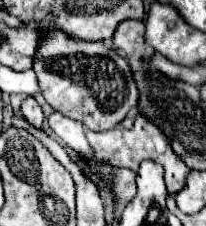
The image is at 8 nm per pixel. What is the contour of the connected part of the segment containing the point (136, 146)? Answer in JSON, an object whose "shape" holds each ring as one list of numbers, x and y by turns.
{"shape":[[136,115,136,121,134,120,133,124,134,127,132,127,132,129,114,127,114,129,108,129,108,131,98,131,98,133,96,133,96,131,88,131,88,141,90,141,90,145,92,145,94,153,96,153,96,157,102,159,102,161,108,163,108,165,126,167,126,169,132,169,132,171,138,169,140,161,152,159,152,161,160,163,160,165,164,167,164,171,166,171,164,177,166,177,166,189,168,189,168,193,170,193,170,195,178,193,178,191,184,187,184,179,186,179,186,175,190,173,190,169,186,167,184,161,180,161,180,159,174,155,174,151,172,151,168,139,160,133,160,129,158,129,156,125,152,125,152,123,150,123,148,119,144,119,142,115]]}

